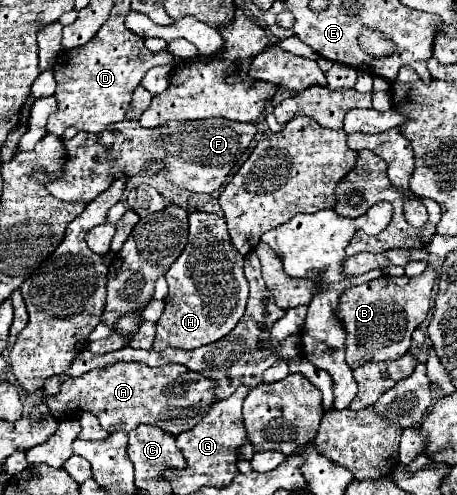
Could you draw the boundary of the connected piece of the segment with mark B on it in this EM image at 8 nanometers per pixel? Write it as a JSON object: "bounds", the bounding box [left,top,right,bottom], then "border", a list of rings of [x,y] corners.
{"bounds":[335,268,437,368],"border":[[[427,268],[419,276],[381,276],[361,286],[345,290],[335,310],[339,322],[345,326],[347,364],[357,368],[365,362],[389,362],[407,354],[411,346],[411,334],[427,318],[431,290],[437,280],[437,272]]]}

